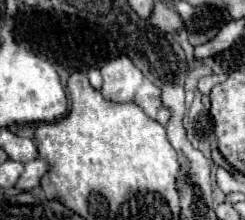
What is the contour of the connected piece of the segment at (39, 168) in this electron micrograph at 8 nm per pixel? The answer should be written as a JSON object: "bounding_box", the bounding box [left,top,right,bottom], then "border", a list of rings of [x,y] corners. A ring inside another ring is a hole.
{"bounding_box":[16,158,50,192],"border":[[[36,158],[36,160],[32,160],[32,162],[26,162],[26,164],[24,164],[24,172],[22,172],[16,188],[22,190],[22,192],[36,188],[36,186],[40,184],[40,178],[42,178],[48,170],[50,170],[50,166],[48,166],[48,162],[44,162],[42,158]]]}

